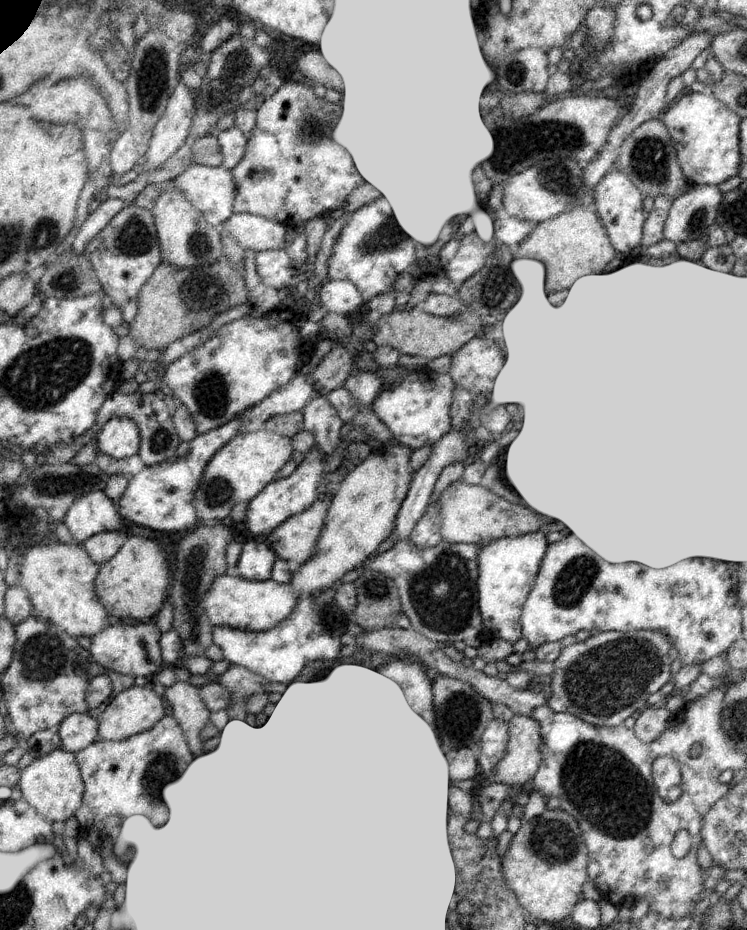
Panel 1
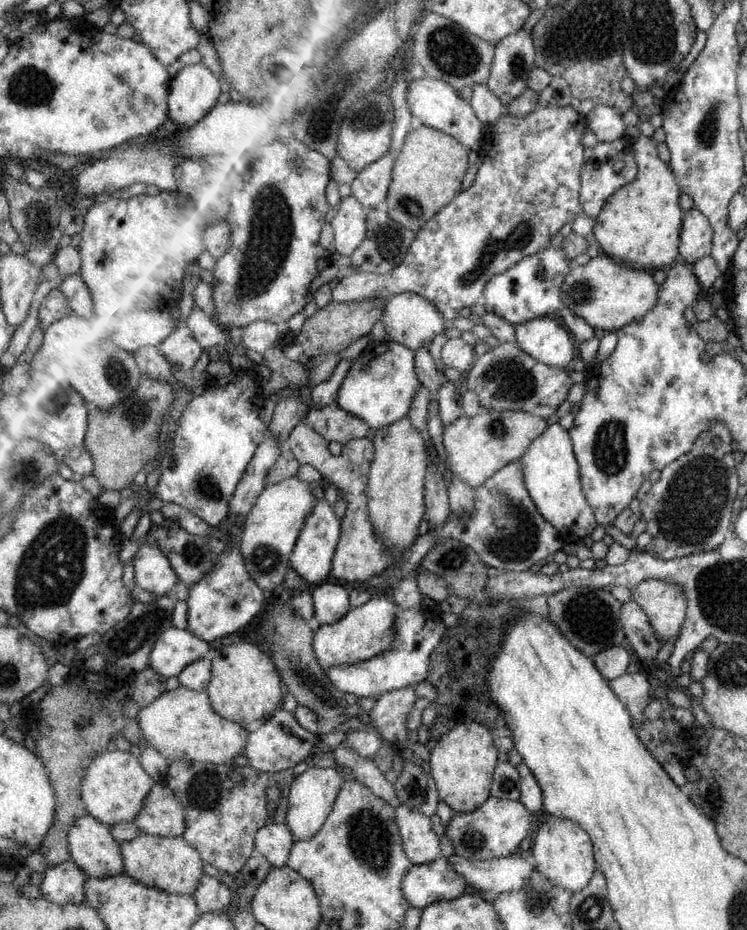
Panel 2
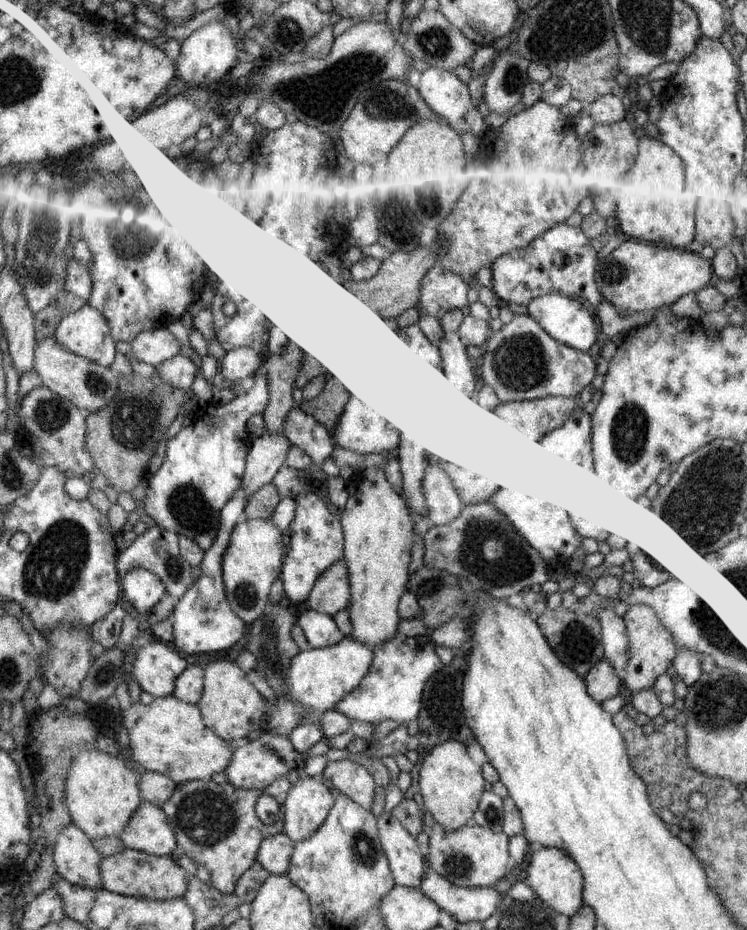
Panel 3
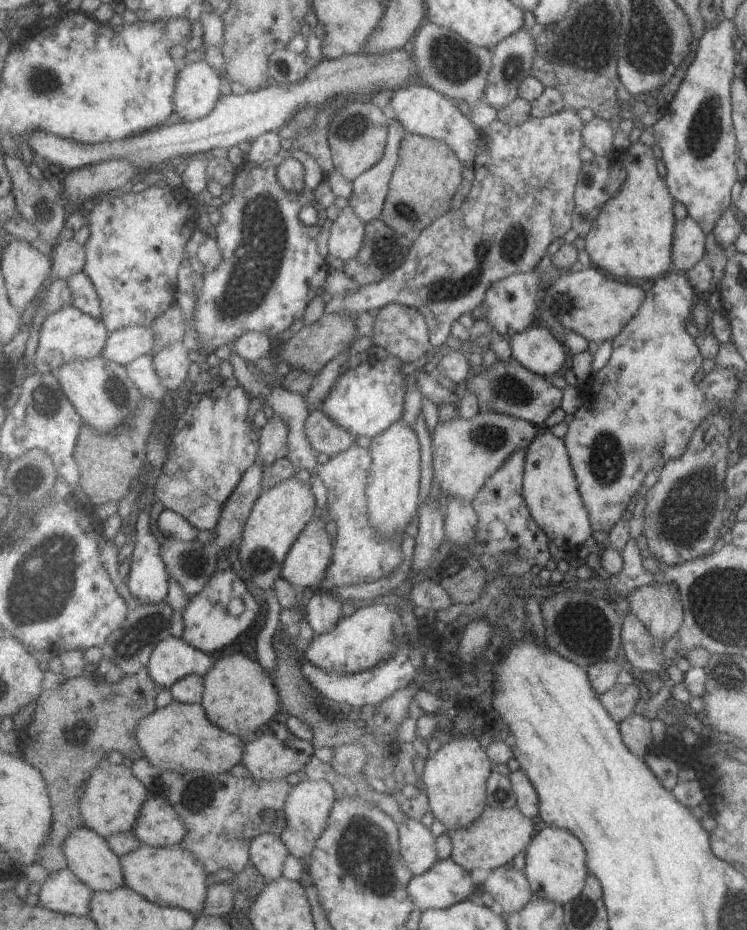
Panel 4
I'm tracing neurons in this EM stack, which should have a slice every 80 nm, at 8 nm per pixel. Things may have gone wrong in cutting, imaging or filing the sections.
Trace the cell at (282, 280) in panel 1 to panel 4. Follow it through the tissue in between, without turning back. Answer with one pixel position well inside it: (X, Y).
(174, 362)

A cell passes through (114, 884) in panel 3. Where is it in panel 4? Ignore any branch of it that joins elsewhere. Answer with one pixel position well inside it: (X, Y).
(172, 877)

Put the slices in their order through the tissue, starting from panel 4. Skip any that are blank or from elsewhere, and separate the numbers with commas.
4, 2, 1, 3

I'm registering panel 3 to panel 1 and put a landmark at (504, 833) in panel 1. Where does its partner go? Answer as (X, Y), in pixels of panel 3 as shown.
(676, 721)

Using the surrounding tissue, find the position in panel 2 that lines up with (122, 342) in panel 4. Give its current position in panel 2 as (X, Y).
(125, 332)

